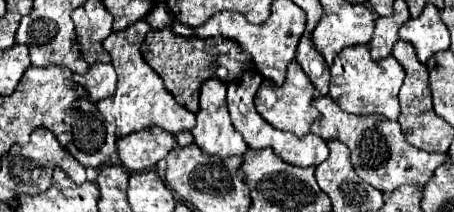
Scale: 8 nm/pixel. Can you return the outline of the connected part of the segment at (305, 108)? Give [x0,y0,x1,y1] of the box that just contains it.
[256,60,318,136]

